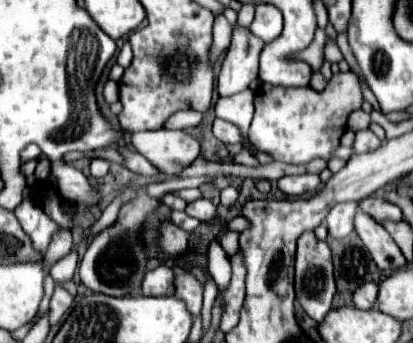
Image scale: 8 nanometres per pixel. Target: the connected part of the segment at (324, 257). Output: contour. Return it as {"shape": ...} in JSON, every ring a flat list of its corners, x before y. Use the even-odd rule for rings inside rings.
{"shape":[[305,232,297,242,297,258,295,258,295,294,301,308,313,318,323,320,331,310,331,302,335,296,335,280,333,280,333,258,327,242,315,238,313,232]]}

